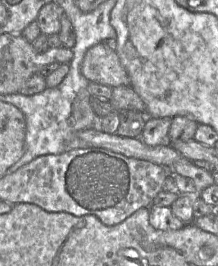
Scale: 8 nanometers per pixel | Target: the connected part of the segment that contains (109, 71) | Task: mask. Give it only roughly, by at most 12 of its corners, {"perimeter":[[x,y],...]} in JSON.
{"perimeter":[[90,47],[81,72],[89,82],[129,86],[116,50]]}

